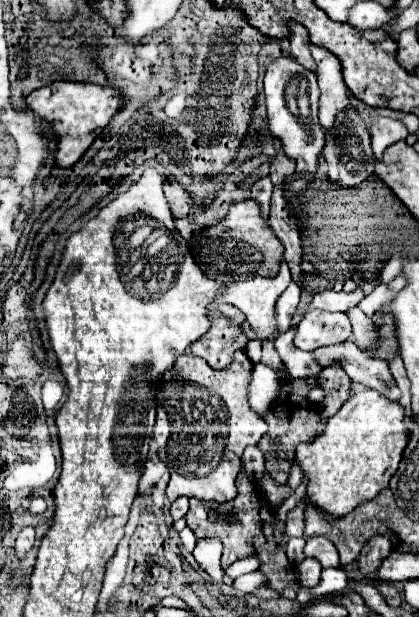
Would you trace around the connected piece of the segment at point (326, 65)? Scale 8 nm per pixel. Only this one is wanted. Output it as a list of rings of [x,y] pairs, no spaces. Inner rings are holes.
[[[311,44],[311,54],[317,62],[317,80],[321,88],[321,108],[319,108],[319,122],[325,130],[331,130],[339,112],[351,108],[349,88],[343,82],[341,64],[337,56],[327,52],[325,48],[317,48]]]

